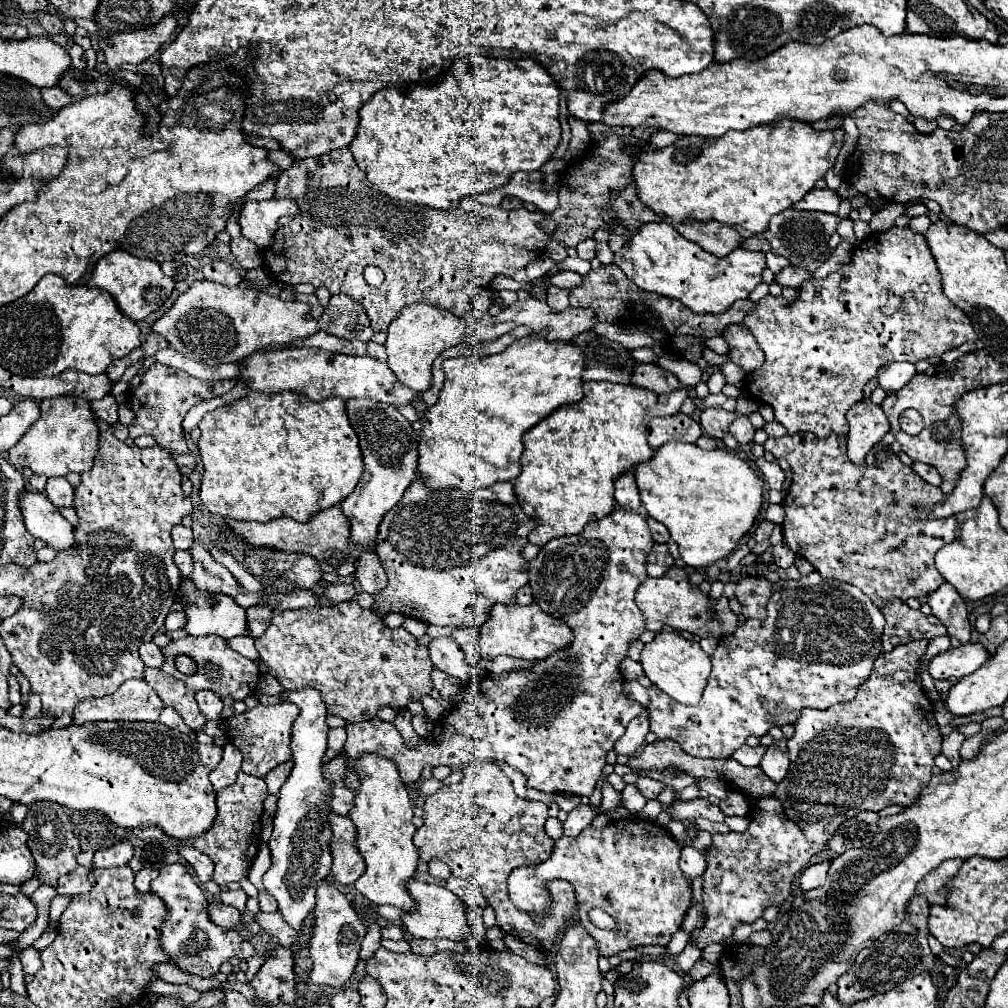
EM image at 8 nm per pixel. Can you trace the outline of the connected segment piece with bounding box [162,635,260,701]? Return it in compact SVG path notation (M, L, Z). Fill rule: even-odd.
M188 635L188 637L184 637L184 639L170 641L162 651L164 651L164 657L166 657L166 661L164 661L164 665L162 665L162 671L166 671L168 675L172 675L172 677L184 681L186 687L192 689L192 691L214 689L214 691L220 695L220 699L232 697L234 701L244 701L244 699L246 699L250 693L254 693L256 687L258 687L258 681L260 681L260 671L258 671L258 667L256 667L250 659L246 659L246 657L242 657L240 653L232 651L222 637L216 637L216 635L192 637L192 635ZM180 653L186 653L186 655L190 655L190 657L196 661L196 665L198 665L196 675L182 675L182 673L174 667L174 659L176 659L176 655L180 655ZM206 667L216 667L216 669L220 671L220 679L210 679L210 677L206 675Z

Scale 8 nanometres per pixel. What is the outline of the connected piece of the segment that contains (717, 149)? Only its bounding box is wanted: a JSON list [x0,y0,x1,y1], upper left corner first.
[634,119,844,233]

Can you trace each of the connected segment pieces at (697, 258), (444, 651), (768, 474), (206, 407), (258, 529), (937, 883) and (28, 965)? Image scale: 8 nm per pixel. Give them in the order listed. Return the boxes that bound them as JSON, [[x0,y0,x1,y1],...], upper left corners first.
[[616,221,766,313],[428,637,484,682],[756,457,784,489],[182,395,228,435],[220,507,356,577],[918,861,960,903],[20,947,40,975]]

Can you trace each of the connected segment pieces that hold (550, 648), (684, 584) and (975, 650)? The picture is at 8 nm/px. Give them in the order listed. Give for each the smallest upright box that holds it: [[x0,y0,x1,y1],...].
[[480,603,574,661],[636,565,722,641],[928,643,990,681]]

